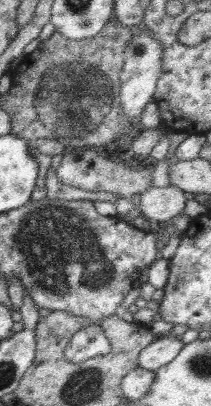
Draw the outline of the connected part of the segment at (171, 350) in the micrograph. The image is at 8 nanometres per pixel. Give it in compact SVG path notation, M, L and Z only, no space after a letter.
M158 337L139 354L139 367L156 372L172 362L183 349L179 337Z

